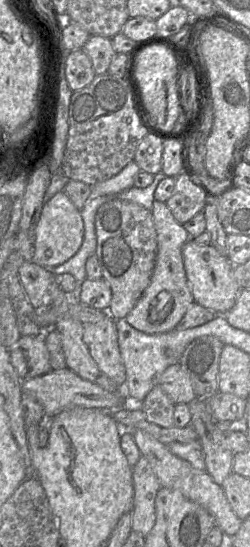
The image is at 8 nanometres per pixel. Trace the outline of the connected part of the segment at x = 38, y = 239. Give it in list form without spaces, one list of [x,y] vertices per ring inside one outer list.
[[[61,190],[43,206],[35,229],[32,261],[46,269],[53,269],[77,253],[83,238],[84,223],[80,210],[75,207],[64,190]]]

